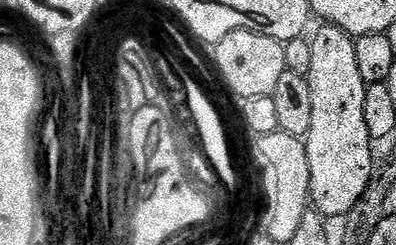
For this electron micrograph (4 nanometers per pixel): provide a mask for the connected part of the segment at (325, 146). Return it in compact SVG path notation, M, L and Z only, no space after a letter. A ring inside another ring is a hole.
M331 24L321 25L316 35L311 35L312 55L310 72L310 97L314 116L310 132L303 139L306 160L310 160L311 205L325 219L343 219L358 204L374 177L372 146L374 140L366 128L362 107L366 104L366 86L358 72L358 56L353 35Z

